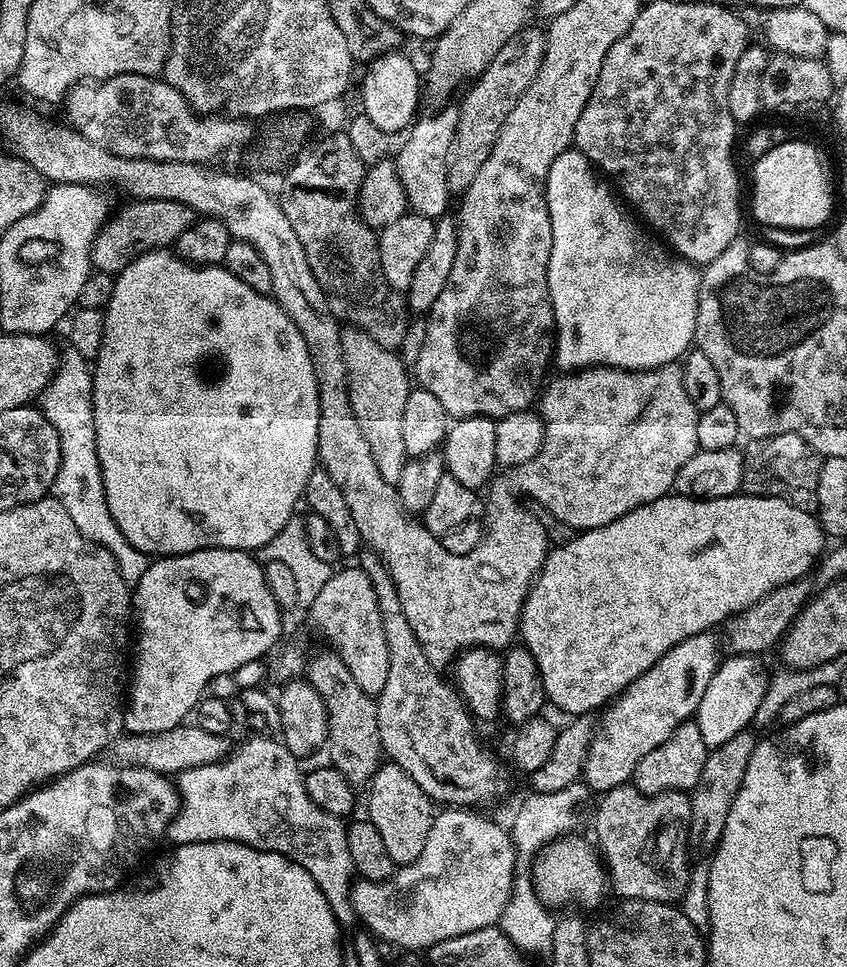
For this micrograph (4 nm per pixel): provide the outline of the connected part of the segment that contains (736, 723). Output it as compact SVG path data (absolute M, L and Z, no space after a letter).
M729 655L721 659L714 678L710 678L710 686L706 686L706 694L702 694L702 702L698 702L694 717L710 750L722 746L722 742L734 738L734 734L745 731L755 721L770 679L770 672L764 669L762 661L760 656Z

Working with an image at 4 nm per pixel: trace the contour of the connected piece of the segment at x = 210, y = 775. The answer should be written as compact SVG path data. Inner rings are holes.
M248 738L240 749L233 751L224 759L188 768L179 773L178 791L180 809L170 822L166 833L169 845L193 844L194 842L210 842L211 840L233 840L263 852L277 852L302 866L318 882L322 894L326 894L326 902L330 902L330 910L337 920L349 919L350 905L348 893L354 880L354 869L350 858L350 846L346 846L348 833L345 821L334 814L326 814L306 794L304 785L305 773L300 772L301 761L290 750L286 750L283 742L276 738Z

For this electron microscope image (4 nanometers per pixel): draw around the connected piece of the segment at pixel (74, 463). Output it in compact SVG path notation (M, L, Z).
M68 350L59 357L56 370L48 385L40 391L38 404L41 409L76 408L65 416L51 417L54 430L58 430L62 458L58 466L58 478L54 485L54 499L66 506L66 514L78 526L79 532L90 542L110 550L122 578L130 586L135 586L146 574L150 557L148 553L130 546L126 534L118 530L118 522L110 515L110 506L106 506L106 490L102 486L102 470L96 453L96 435L92 421L92 368L82 354Z

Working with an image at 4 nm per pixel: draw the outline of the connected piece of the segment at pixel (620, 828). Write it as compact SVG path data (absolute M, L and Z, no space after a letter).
M632 783L619 784L599 797L592 828L602 857L607 883L626 900L653 900L676 904L688 892L688 827L691 795L688 792L642 794Z

